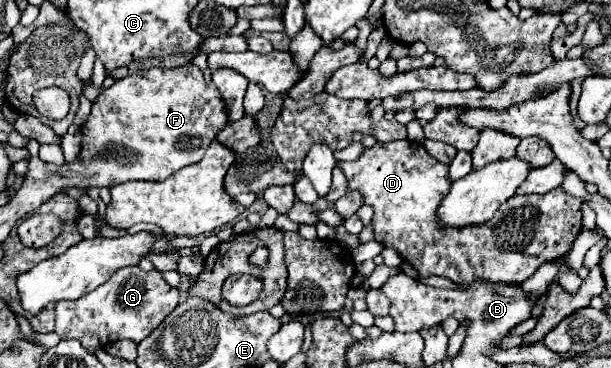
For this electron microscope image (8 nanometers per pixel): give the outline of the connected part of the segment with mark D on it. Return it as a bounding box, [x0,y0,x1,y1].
[340,141,582,285]

